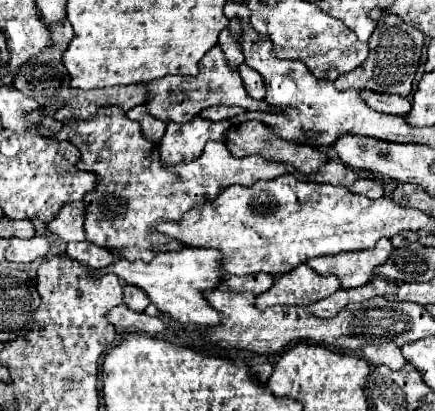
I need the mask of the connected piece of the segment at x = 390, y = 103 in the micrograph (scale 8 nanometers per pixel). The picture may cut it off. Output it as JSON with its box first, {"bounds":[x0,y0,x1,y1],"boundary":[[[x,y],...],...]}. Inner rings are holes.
{"bounds":[360,90,410,116],"boundary":[[[360,90],[362,100],[378,110],[378,112],[388,112],[388,114],[396,114],[396,116],[406,116],[410,112],[410,102],[404,96],[396,96],[396,94],[380,94],[380,92],[372,92],[372,90]]]}

